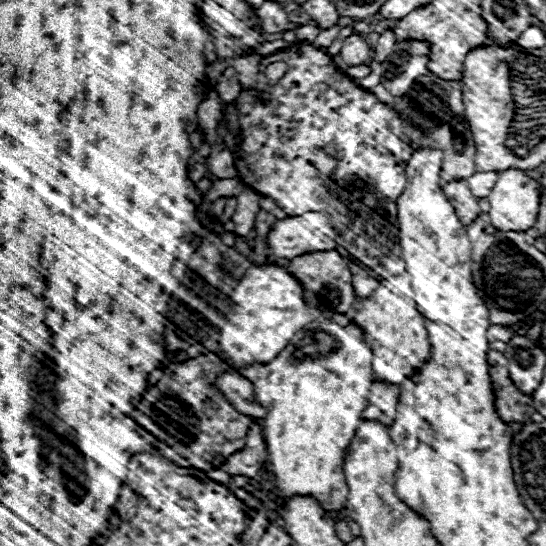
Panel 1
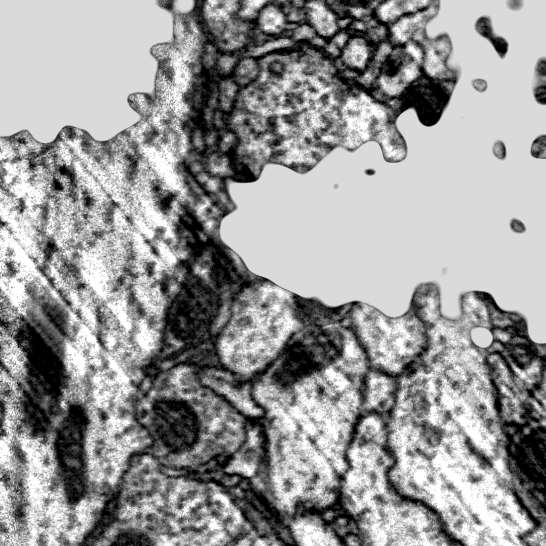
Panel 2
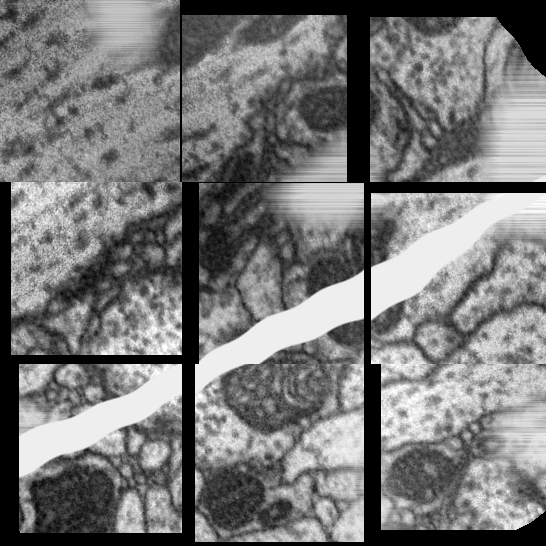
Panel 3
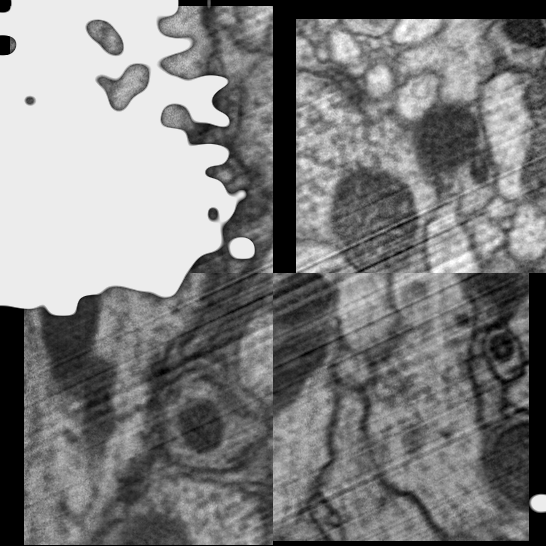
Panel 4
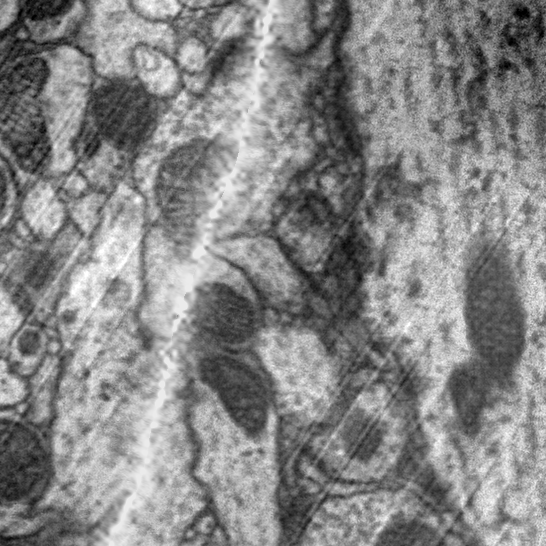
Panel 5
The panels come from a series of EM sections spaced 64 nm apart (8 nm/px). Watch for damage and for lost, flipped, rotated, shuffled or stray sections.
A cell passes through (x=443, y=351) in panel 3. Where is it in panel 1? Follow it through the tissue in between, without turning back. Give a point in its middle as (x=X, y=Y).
(x=383, y=407)

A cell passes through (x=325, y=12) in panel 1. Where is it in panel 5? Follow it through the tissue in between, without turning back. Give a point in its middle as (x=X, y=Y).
(x=228, y=25)

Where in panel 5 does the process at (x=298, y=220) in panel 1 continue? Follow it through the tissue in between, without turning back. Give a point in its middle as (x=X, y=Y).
(x=272, y=274)

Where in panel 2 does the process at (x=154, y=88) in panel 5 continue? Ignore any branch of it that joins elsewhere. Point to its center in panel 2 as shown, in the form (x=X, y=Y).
(x=405, y=64)

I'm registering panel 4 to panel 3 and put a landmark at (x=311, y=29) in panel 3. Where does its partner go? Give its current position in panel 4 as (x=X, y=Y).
(x=123, y=450)

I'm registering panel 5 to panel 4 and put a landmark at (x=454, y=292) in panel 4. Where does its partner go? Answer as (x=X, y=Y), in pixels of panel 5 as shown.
(x=76, y=288)

